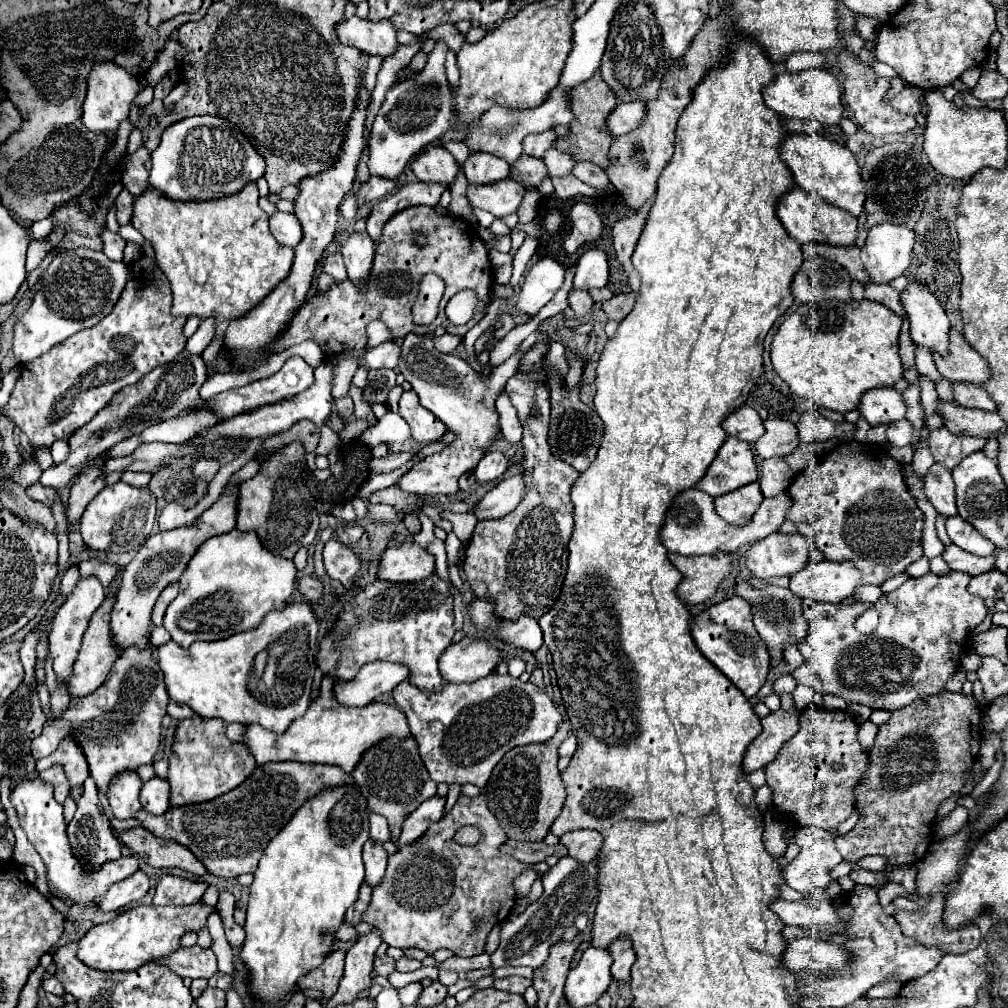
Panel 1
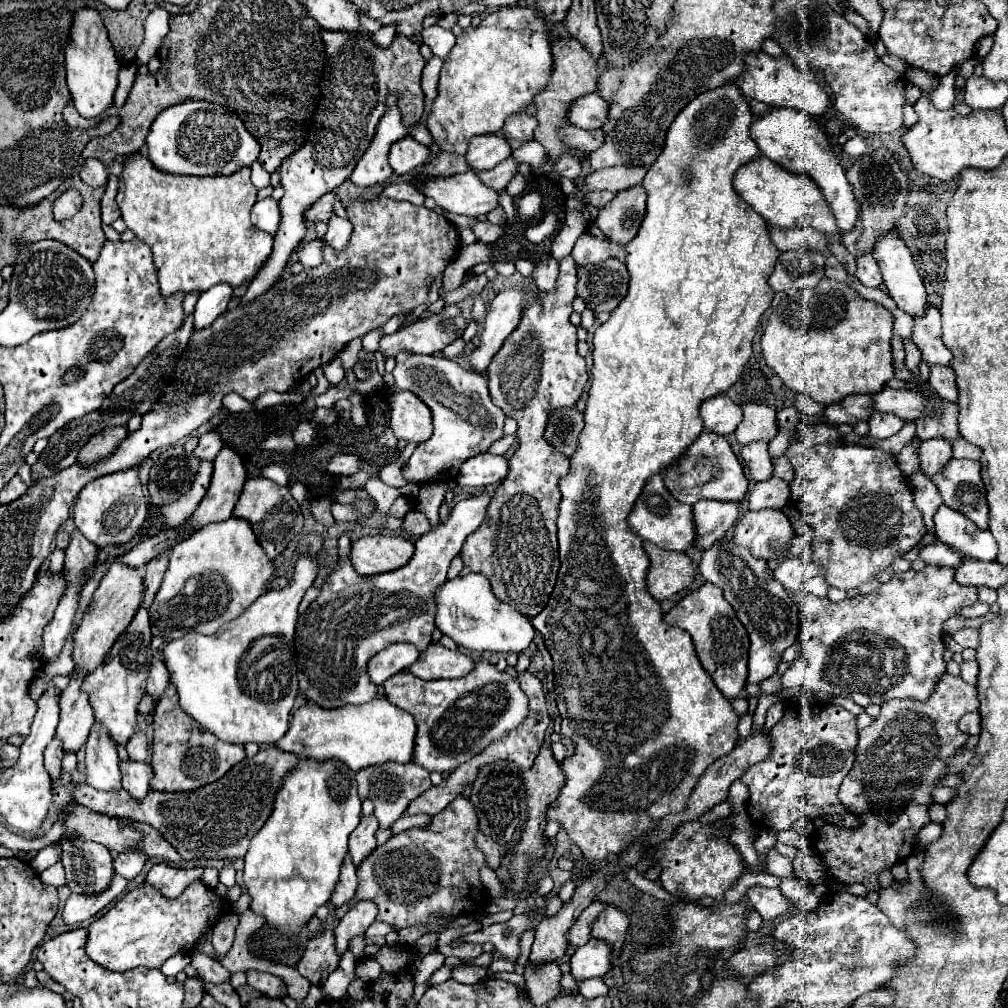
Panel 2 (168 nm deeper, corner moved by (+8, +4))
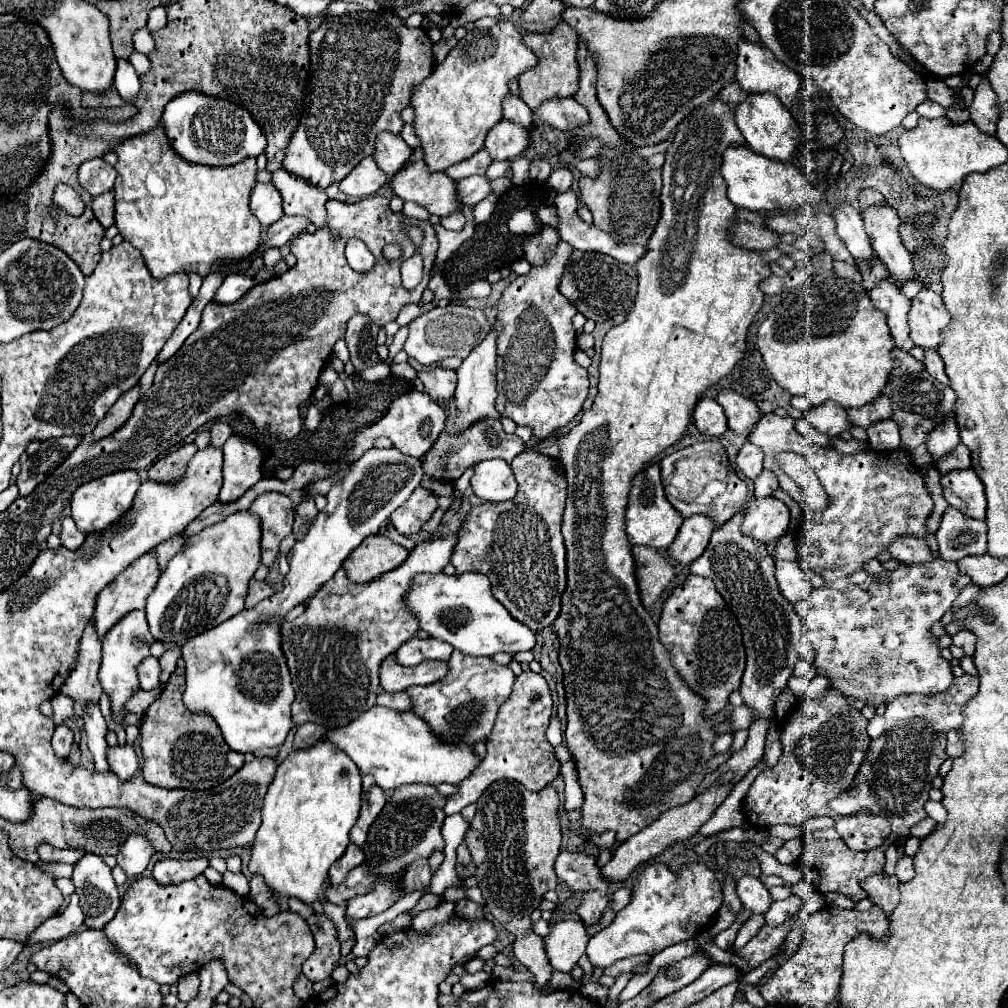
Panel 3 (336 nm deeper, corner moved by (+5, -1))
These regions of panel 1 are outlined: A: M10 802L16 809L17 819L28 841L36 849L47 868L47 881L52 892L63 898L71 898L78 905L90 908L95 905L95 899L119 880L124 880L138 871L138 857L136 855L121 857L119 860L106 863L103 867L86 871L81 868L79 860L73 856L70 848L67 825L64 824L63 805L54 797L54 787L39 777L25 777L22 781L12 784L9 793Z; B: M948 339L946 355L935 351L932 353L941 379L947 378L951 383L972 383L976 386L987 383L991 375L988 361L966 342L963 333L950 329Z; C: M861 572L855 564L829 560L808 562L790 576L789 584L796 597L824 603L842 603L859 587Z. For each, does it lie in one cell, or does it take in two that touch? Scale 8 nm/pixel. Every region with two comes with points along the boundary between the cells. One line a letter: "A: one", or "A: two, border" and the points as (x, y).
A: one
B: one
C: one

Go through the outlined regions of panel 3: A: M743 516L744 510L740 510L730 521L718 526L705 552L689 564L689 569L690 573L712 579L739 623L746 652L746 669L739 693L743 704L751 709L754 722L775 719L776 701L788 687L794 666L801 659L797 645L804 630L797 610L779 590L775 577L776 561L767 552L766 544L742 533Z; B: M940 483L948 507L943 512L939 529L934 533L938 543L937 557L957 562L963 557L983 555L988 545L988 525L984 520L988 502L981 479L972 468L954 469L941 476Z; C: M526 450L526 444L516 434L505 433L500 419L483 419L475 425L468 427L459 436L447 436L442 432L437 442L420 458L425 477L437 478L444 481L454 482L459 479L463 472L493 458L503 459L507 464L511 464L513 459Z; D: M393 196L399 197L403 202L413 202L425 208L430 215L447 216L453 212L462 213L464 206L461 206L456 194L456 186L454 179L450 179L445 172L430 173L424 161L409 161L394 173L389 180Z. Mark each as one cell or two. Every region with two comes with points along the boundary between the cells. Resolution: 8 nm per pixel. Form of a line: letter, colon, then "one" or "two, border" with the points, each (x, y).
A: one
B: two, border (948, 506), (954, 506), (968, 516), (983, 520)
C: one
D: one

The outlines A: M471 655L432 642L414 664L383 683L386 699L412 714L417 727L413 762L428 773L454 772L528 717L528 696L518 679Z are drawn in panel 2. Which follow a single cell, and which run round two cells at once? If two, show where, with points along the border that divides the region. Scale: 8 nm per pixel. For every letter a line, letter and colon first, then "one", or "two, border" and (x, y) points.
A: two, border (476, 659), (474, 667), (463, 676), (456, 678), (427, 680), (419, 678), (406, 670)

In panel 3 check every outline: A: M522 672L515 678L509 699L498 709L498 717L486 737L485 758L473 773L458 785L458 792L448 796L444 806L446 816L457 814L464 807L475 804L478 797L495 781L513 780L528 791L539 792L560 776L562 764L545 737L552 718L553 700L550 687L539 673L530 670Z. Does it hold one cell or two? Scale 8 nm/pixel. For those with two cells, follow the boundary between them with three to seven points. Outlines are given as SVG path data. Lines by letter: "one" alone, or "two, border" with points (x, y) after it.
A: one

